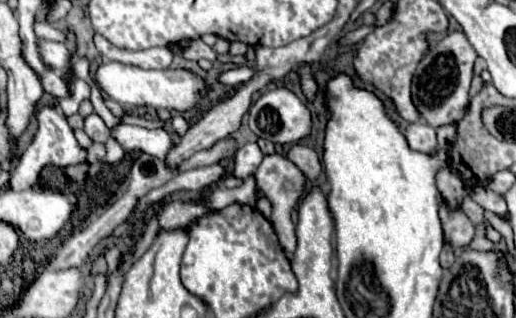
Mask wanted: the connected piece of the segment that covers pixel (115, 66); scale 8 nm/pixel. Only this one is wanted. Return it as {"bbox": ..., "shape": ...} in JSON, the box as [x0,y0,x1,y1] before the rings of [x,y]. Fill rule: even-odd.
{"bbox":[95,62,209,112],"shape":[[[119,62],[101,64],[95,72],[95,82],[107,96],[119,104],[129,106],[151,106],[151,108],[169,108],[177,112],[193,110],[201,98],[209,92],[205,80],[191,70],[143,70],[137,66],[125,66]]]}

